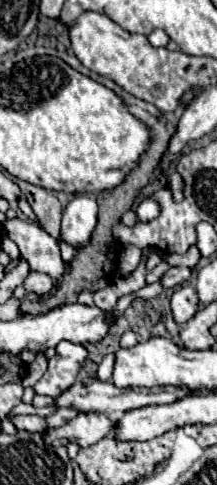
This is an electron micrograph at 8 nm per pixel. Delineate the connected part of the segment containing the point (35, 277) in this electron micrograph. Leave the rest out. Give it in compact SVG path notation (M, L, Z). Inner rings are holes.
M31 271L31 273L29 273L29 277L25 279L23 287L25 287L25 291L27 291L27 293L31 293L31 291L33 291L33 293L43 295L43 293L47 293L47 291L53 287L53 279L51 279L47 273Z

